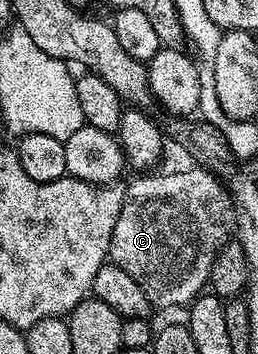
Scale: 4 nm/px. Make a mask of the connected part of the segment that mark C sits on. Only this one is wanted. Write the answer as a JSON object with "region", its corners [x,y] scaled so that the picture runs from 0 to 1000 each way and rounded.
{"region":[[[783,466],[744,469],[744,483],[663,483],[651,494],[554,489],[477,542],[469,602],[438,636],[426,740],[484,760],[562,828],[589,870],[721,870],[806,808],[826,737],[857,701],[880,695],[919,641],[919,599],[895,568],[895,542],[845,506],[829,480]]]}

